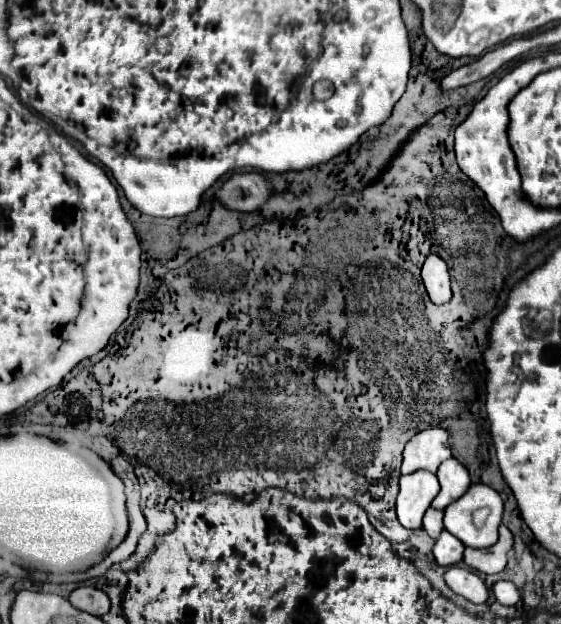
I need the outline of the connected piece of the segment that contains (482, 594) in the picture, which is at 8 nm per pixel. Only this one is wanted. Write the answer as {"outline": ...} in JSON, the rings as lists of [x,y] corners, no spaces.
{"outline":[[[449,568],[445,574],[445,582],[455,594],[467,598],[473,604],[485,604],[489,600],[489,588],[485,586],[485,582],[465,568]]]}

